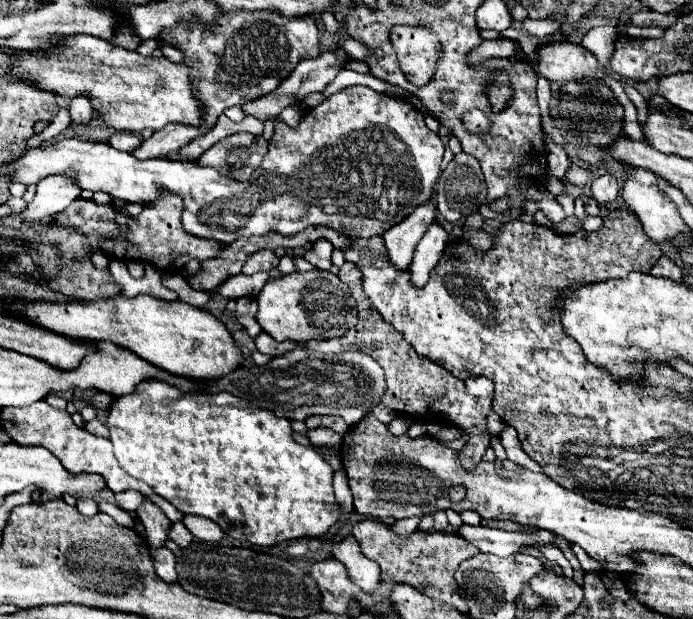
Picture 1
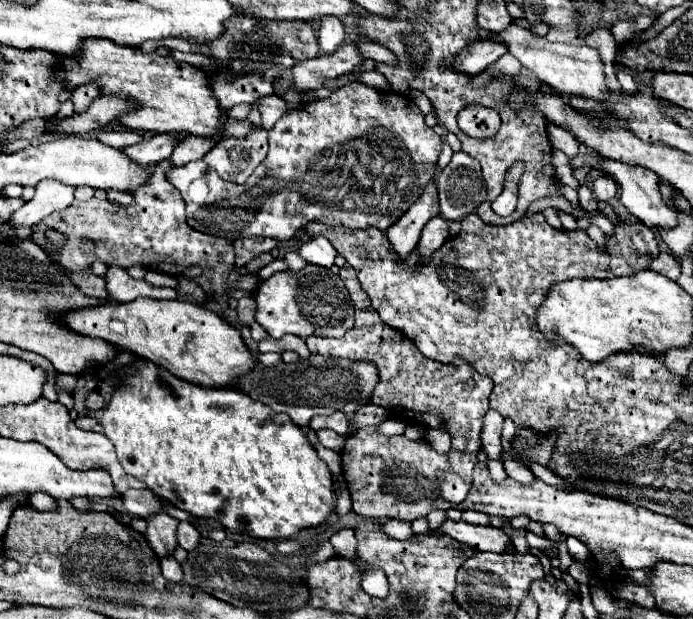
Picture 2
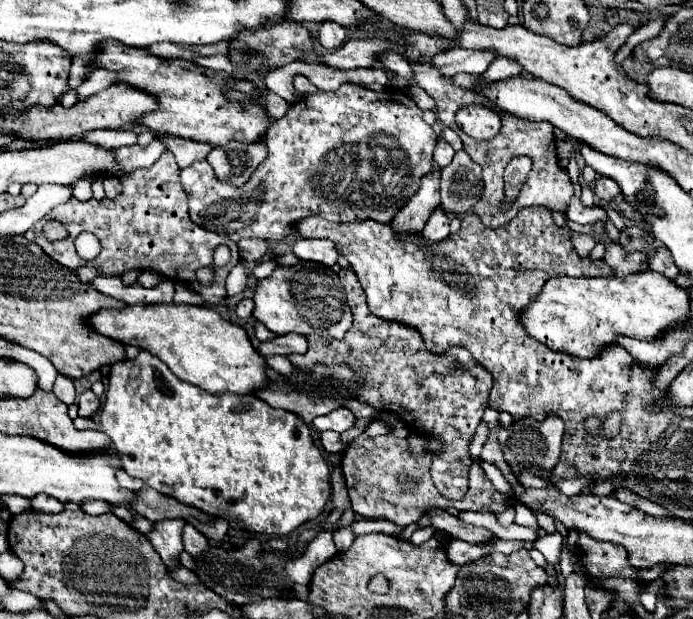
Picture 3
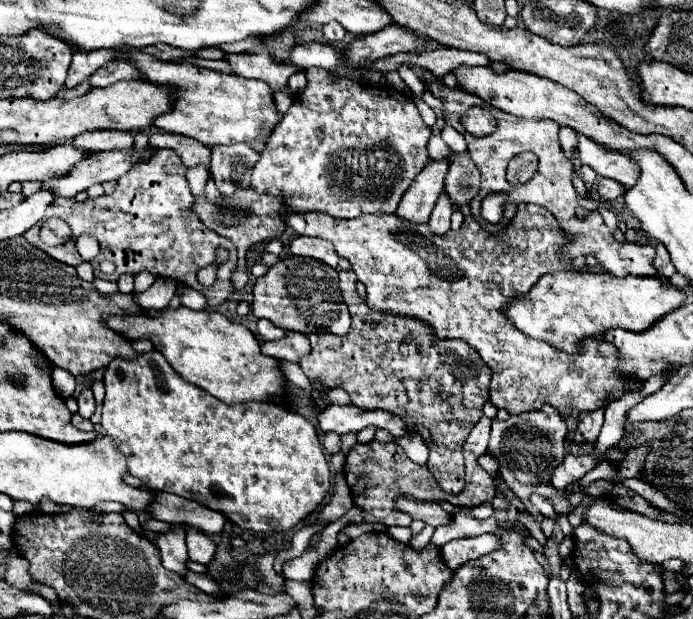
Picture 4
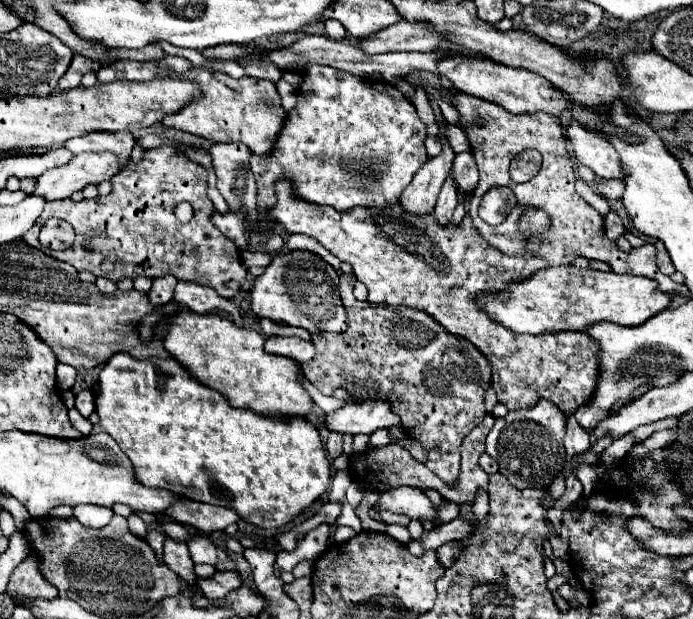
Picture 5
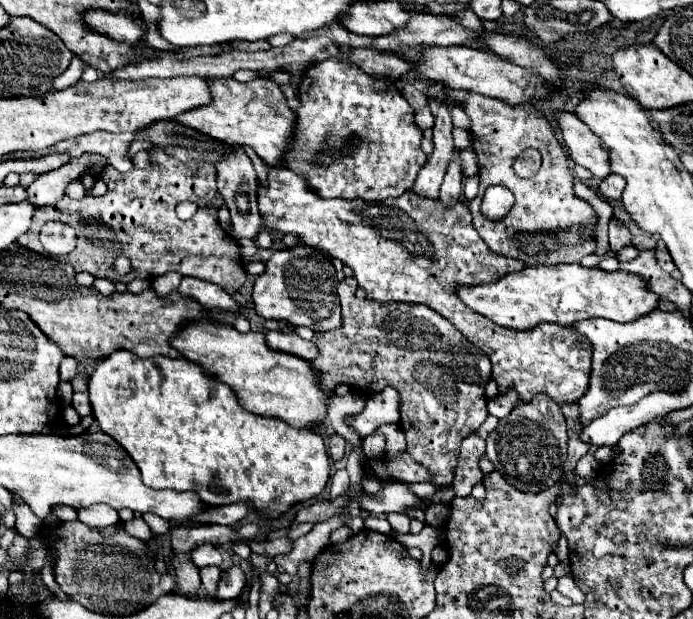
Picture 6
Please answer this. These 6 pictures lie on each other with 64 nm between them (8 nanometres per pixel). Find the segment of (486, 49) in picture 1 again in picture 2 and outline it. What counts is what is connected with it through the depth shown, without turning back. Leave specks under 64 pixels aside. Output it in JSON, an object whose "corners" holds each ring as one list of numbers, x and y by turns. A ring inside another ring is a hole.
{"corners":[[474,42,470,44,468,48,460,50,456,60,454,60,454,68,458,72,466,72,470,76,476,76,476,74,482,74,486,66,490,66,492,62,496,62,502,54,506,54,506,48,504,44,500,42]]}

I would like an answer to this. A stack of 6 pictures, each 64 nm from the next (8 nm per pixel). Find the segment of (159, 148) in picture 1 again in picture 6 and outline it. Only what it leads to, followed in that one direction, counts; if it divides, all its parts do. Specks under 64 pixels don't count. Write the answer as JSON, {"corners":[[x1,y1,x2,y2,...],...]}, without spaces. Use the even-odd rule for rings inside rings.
{"corners":[[84,154,80,158,74,158,68,164,64,164,62,168,38,176,36,182,32,182,26,188,26,192,28,192,26,200,34,202,34,198,36,198,36,202,34,202,36,206,54,204,54,202,58,202,64,196,64,188,66,188,66,184,70,180,80,178,82,172,86,172,88,168,94,170,96,174,100,174,106,166,108,166,108,162,102,156,96,156,96,154]]}

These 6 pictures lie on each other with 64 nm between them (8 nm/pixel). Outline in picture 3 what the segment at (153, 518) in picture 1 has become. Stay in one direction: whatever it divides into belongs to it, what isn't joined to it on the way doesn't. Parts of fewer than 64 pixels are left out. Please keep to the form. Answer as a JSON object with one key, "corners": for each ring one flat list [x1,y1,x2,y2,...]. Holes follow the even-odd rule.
{"corners":[[162,520,162,522,156,522,152,532,148,532,148,540,158,550,158,554,162,556,162,562,170,570,180,568,178,558,180,558,180,552,184,550,184,544,182,544,184,524,186,524,184,520]]}

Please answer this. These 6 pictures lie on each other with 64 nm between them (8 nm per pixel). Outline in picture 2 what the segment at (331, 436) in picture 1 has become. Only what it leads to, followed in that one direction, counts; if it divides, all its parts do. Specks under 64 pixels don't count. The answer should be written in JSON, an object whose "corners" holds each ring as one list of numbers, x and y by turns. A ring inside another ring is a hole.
{"corners":[[320,430,320,432,318,432,318,440,320,440,322,446,326,446,326,448,330,448,330,450,334,450,334,452,342,452,344,442,346,442,344,436,336,434,334,430]]}

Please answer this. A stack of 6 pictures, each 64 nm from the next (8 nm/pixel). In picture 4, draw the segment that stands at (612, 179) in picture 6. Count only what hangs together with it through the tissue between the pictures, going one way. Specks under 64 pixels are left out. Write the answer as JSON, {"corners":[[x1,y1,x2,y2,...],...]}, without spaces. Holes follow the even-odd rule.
{"corners":[[598,178,596,180,596,192,602,200,612,202,624,194,624,186,616,180,610,180,610,178]]}

